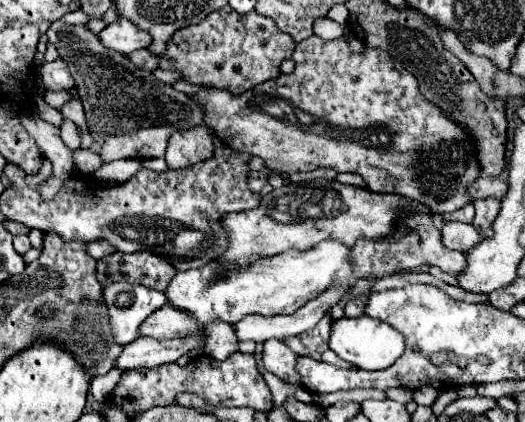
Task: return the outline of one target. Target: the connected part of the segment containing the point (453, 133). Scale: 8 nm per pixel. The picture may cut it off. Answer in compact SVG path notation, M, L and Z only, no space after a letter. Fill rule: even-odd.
M312 35L312 37L304 39L302 43L298 43L296 49L294 49L292 61L296 63L296 67L294 67L294 71L290 75L280 75L280 77L276 77L272 81L264 81L264 83L248 89L248 93L232 95L232 93L222 91L222 89L208 89L208 91L200 91L198 95L194 95L200 101L200 105L204 109L204 115L206 115L206 121L216 131L218 139L222 139L232 149L240 149L240 151L262 157L266 161L266 167L272 169L272 171L296 173L296 171L314 171L318 167L330 167L330 169L336 169L336 171L358 173L358 175L362 175L366 179L370 191L404 195L404 197L408 197L412 201L428 205L434 213L452 213L452 211L460 209L462 205L470 203L468 201L468 187L480 175L480 169L478 169L478 163L476 163L476 149L474 149L472 141L468 141L468 133L464 129L460 129L458 125L452 125L452 121L448 121L448 117L444 117L444 113L440 113L440 109L428 105L428 101L424 101L424 97L420 97L420 91L416 89L416 79L402 67L400 61L396 61L394 57L390 57L388 53L384 53L380 49L364 49L362 55L354 55L354 53L350 53L346 39L324 41L318 35ZM296 109L300 109L304 115L314 117L312 123L310 123L310 119L306 121L302 113L296 113Z

